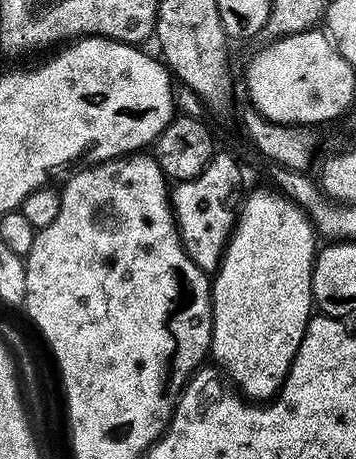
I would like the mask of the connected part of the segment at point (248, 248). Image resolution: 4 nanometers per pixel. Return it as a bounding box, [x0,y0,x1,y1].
[209,188,319,402]

